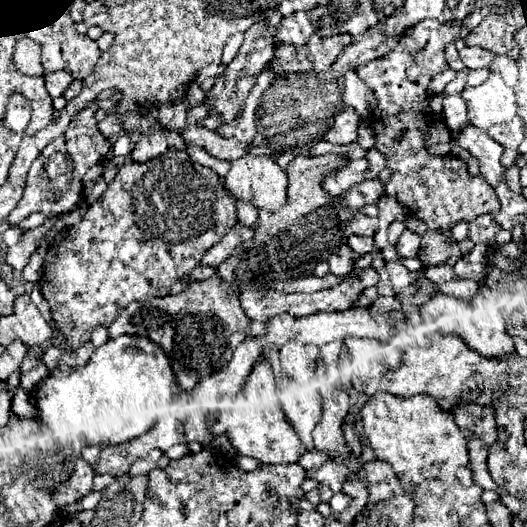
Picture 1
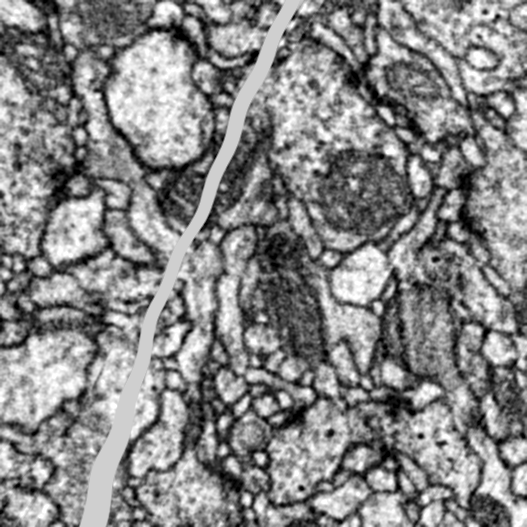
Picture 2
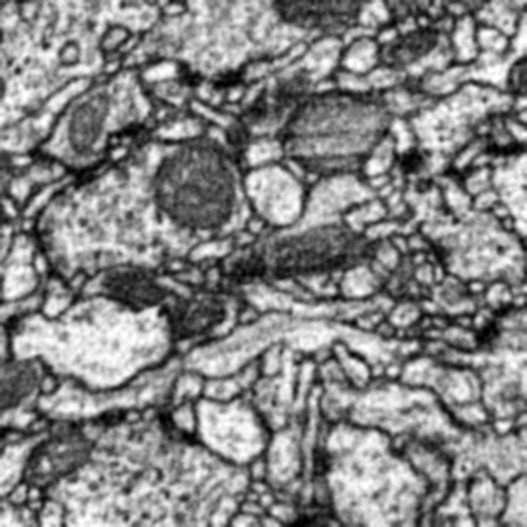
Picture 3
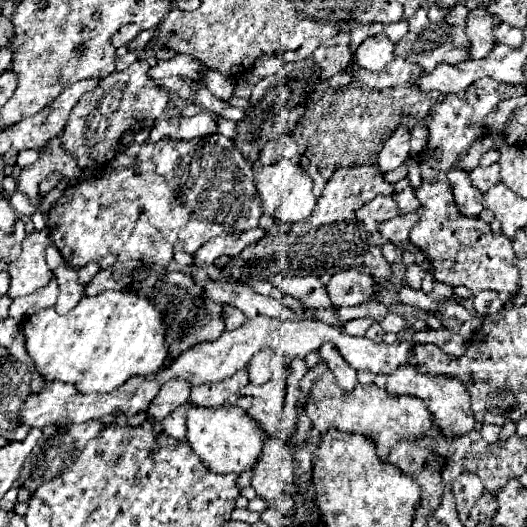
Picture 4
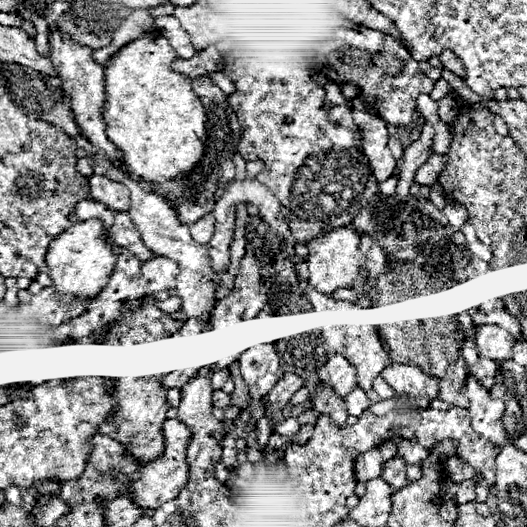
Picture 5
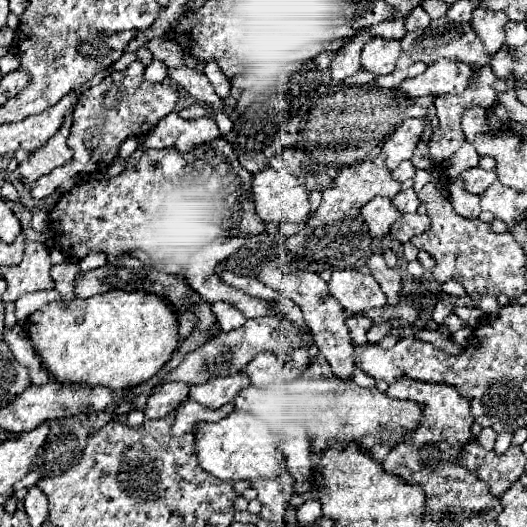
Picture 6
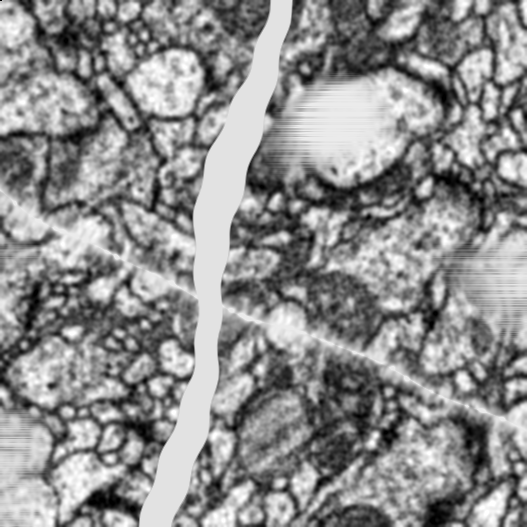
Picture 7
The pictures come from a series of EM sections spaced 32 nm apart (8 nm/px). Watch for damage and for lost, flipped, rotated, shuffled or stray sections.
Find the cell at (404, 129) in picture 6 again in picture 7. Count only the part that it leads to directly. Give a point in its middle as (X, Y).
(220, 443)

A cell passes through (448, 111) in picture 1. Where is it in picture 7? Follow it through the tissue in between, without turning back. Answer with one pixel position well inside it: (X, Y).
(112, 436)

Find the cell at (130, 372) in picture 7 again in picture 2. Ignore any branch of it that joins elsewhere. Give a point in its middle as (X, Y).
(325, 384)

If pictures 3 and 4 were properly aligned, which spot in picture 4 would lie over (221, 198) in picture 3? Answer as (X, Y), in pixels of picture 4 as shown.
(233, 193)

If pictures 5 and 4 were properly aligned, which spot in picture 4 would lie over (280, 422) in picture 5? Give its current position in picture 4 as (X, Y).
(410, 280)

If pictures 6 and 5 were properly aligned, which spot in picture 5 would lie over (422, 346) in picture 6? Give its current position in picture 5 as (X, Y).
(218, 443)

